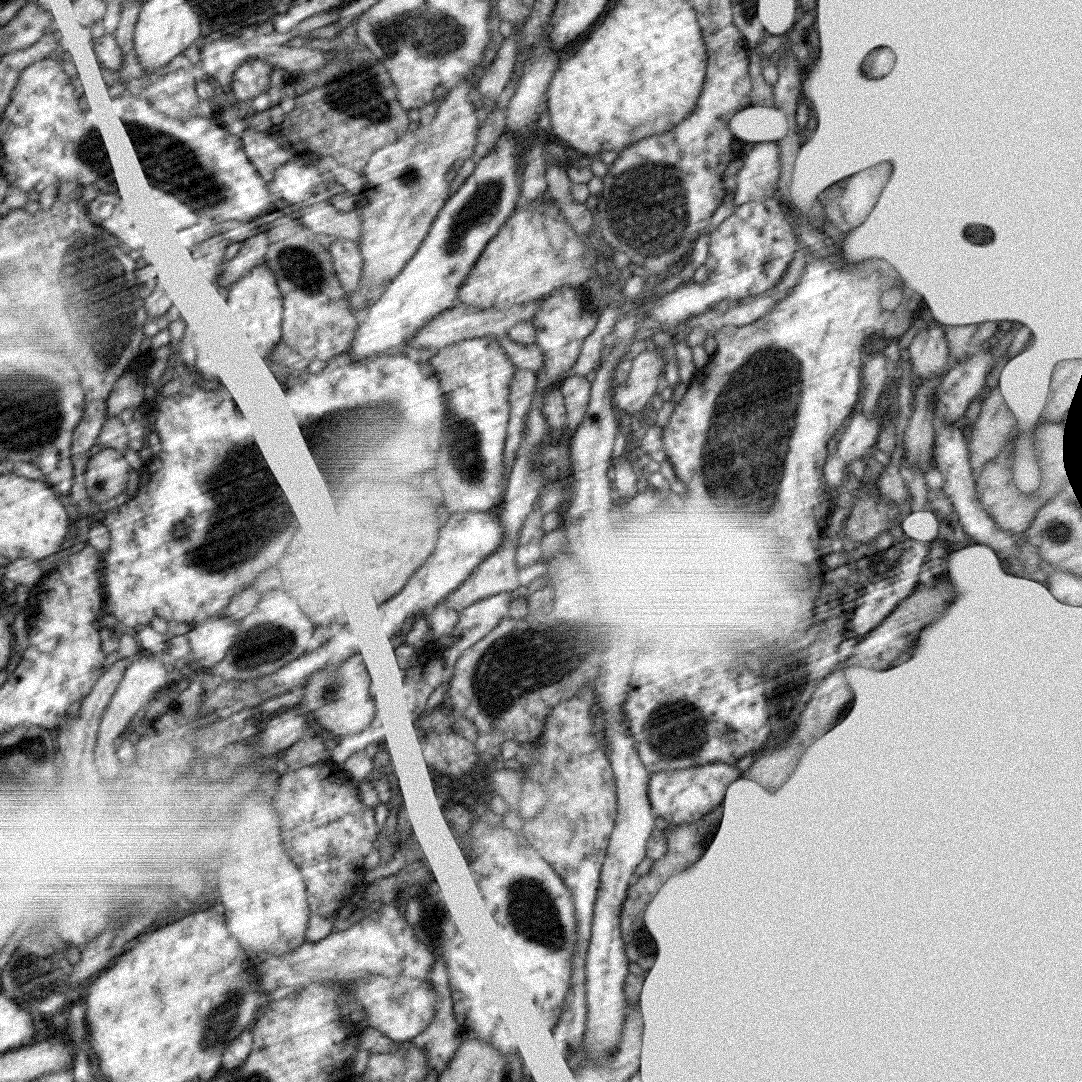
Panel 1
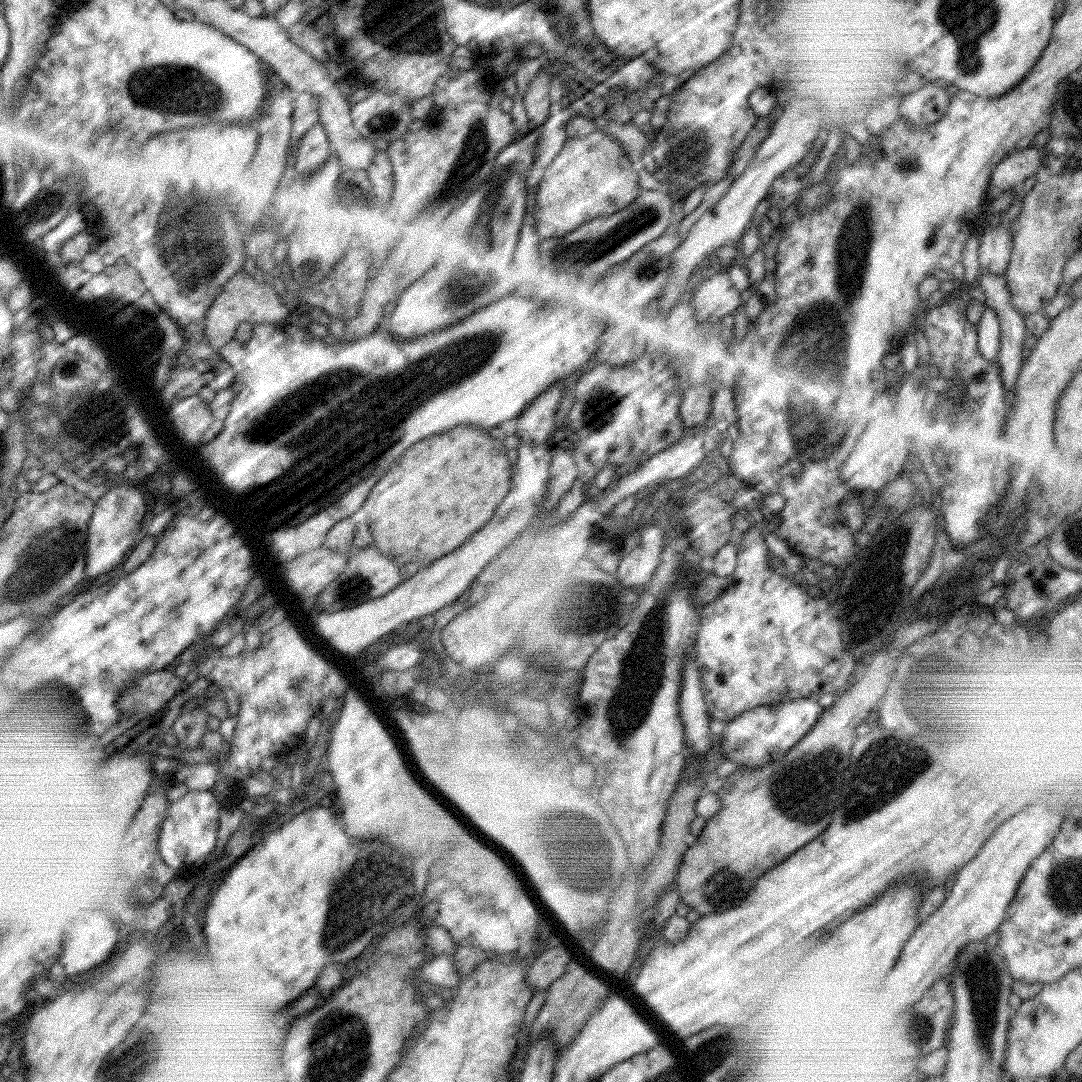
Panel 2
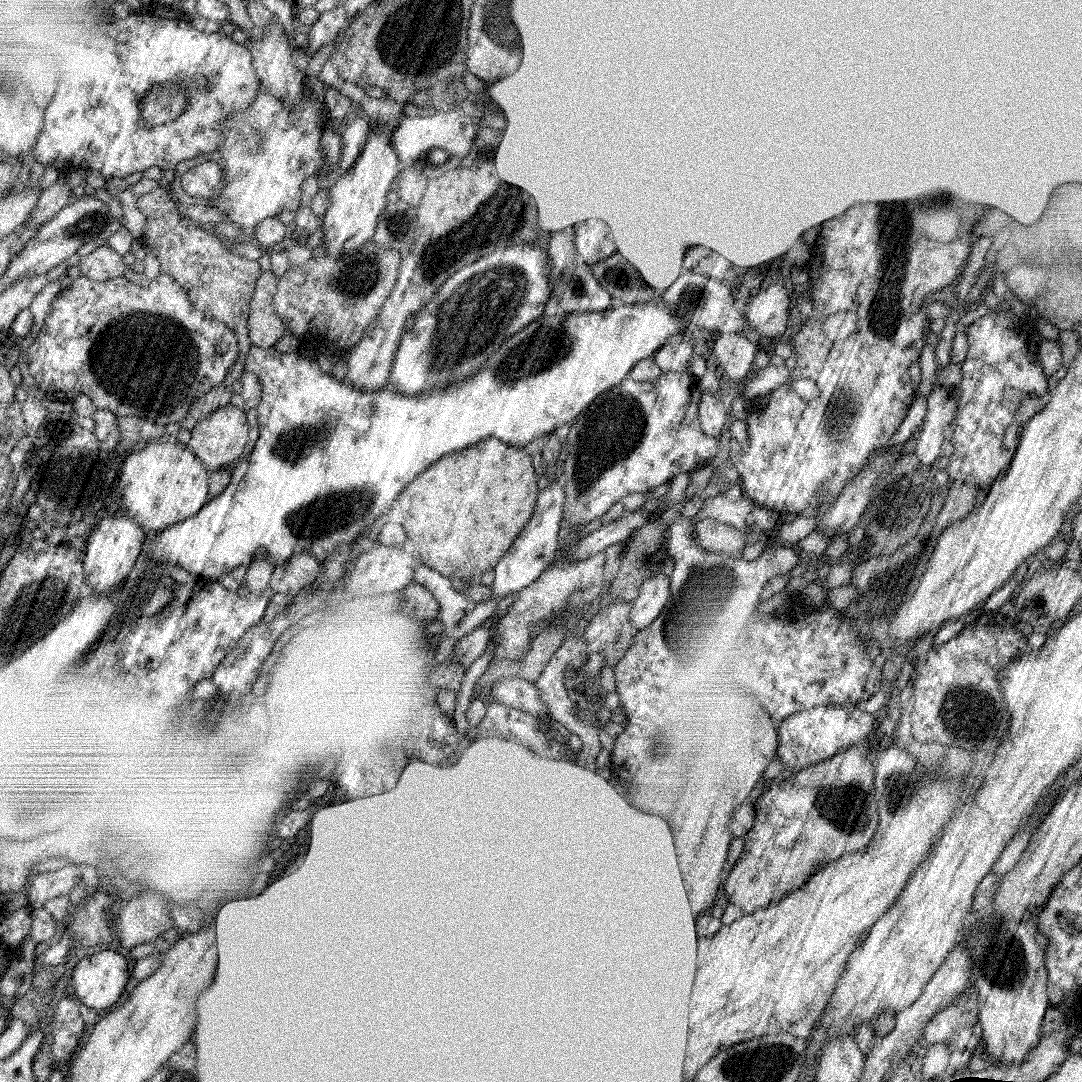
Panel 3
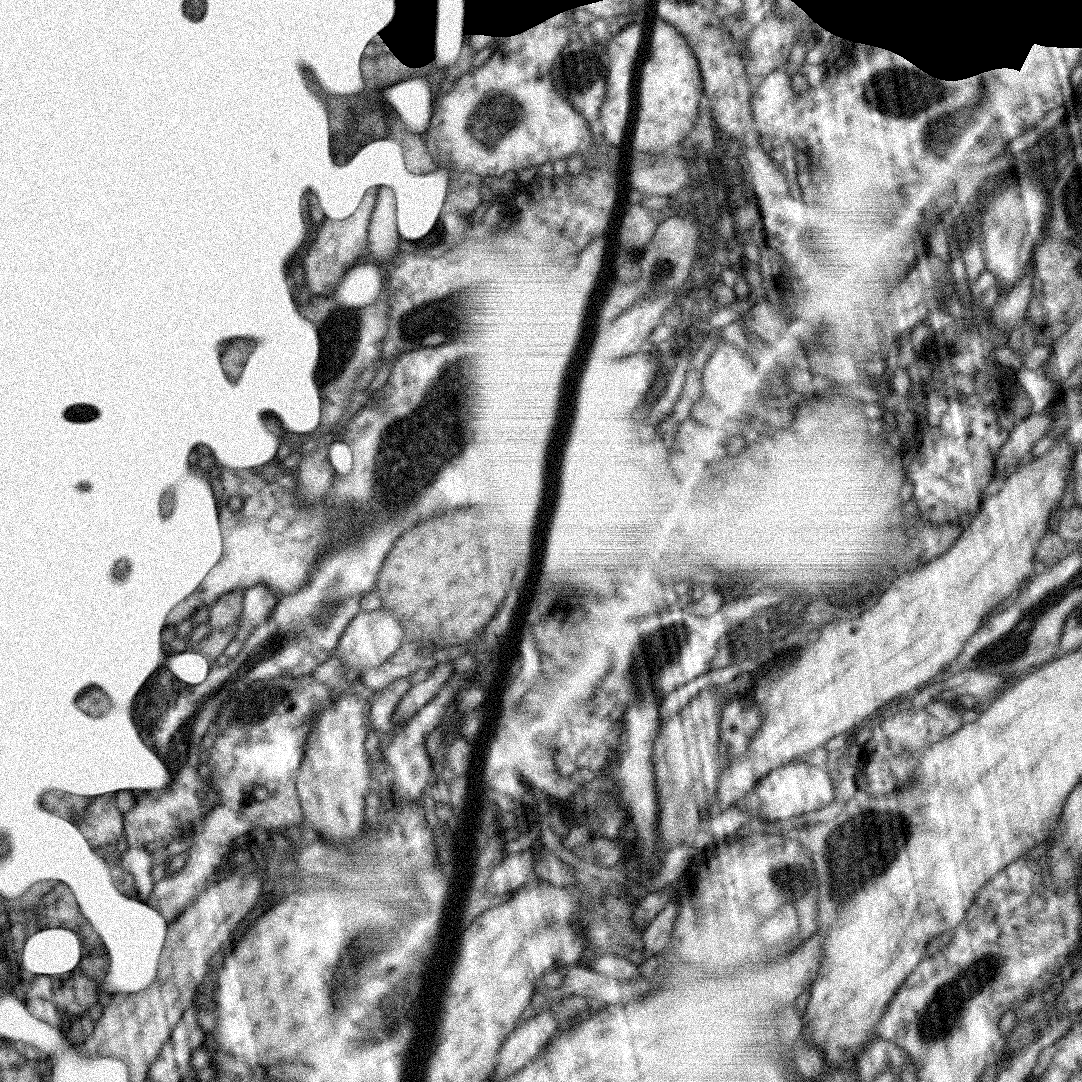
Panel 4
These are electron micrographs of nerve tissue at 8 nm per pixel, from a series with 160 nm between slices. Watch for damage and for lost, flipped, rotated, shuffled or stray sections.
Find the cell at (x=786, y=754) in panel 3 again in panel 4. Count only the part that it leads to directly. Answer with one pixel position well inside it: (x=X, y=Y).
(x=791, y=791)

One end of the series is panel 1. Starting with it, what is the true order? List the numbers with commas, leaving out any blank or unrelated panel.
1, 2, 3, 4

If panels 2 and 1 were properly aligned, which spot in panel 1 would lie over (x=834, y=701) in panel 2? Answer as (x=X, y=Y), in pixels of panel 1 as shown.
(x=770, y=750)

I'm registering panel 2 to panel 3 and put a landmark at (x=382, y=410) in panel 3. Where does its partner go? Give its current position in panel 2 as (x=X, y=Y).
(x=353, y=393)

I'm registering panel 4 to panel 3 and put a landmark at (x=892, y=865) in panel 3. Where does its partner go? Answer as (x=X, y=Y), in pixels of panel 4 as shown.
(x=832, y=932)

